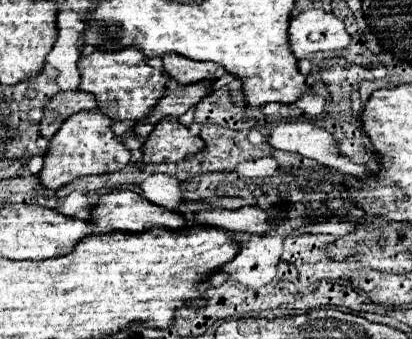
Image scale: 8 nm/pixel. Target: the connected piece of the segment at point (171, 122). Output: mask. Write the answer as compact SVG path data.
M162 119L144 143L144 163L176 163L204 149L204 141L188 133L178 119Z

